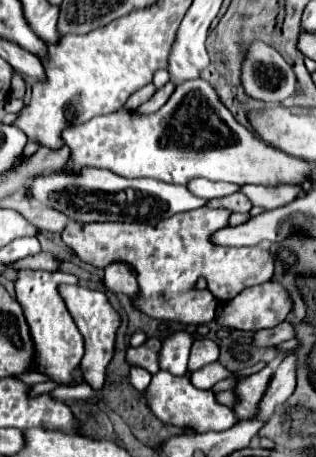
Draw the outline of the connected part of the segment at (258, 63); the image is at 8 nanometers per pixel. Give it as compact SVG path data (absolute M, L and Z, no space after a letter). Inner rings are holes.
M259 41L249 47L241 79L247 95L267 103L283 103L297 91L291 65L273 47Z

